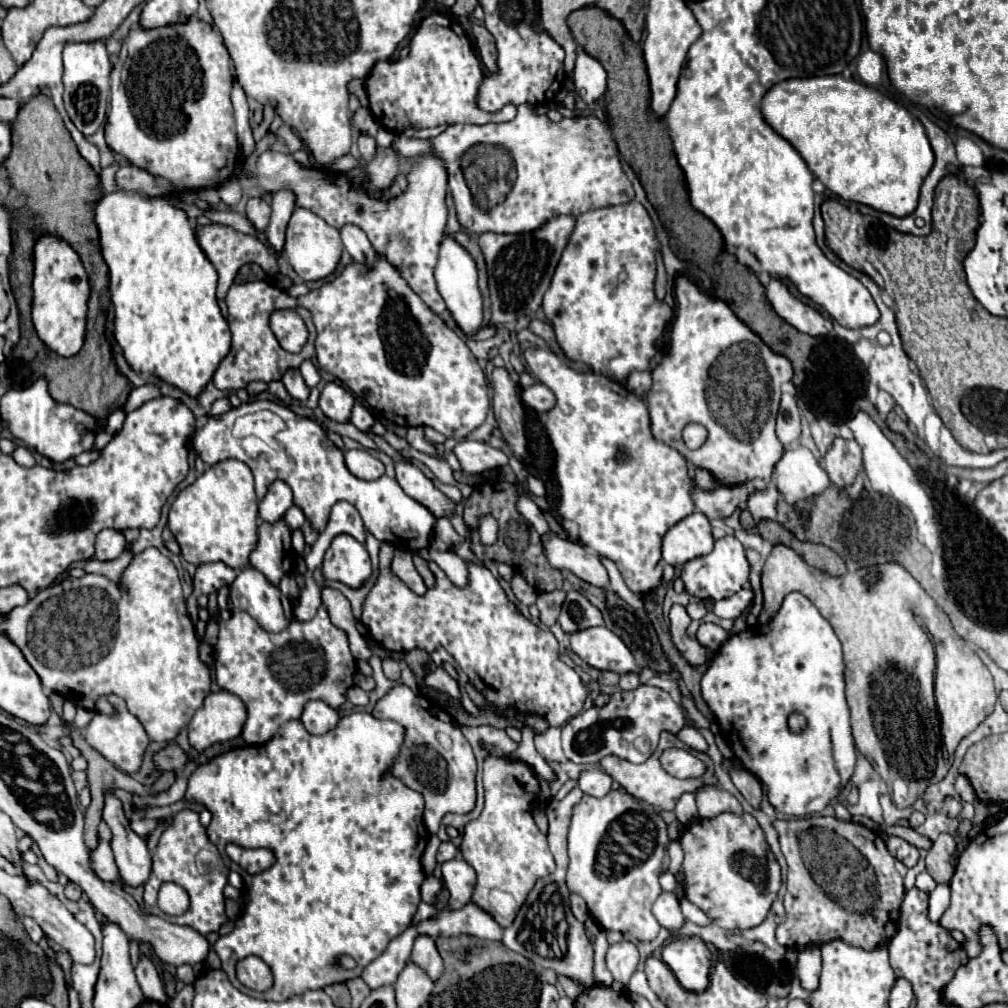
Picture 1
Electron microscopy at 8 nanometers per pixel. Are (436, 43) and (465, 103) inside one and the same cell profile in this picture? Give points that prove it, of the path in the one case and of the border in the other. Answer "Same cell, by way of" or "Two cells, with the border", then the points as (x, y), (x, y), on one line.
Same cell, by way of (438, 47)

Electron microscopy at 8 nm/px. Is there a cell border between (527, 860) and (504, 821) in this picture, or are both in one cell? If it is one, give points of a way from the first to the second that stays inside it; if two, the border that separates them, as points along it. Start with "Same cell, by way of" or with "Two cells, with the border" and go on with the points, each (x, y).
Same cell, by way of (526, 860)

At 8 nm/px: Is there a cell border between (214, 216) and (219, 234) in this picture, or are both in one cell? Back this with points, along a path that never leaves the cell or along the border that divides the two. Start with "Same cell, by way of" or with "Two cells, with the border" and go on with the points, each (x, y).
Two cells, with the border (212, 223), (224, 224), (225, 226), (232, 226), (235, 230), (237, 230), (237, 232), (254, 235), (255, 237), (258, 237), (267, 247), (271, 248)

